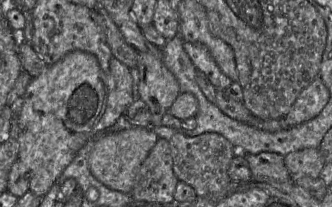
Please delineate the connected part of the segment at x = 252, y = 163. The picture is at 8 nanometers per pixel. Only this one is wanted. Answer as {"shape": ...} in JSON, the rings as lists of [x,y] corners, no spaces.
{"shape":[[[272,152],[243,155],[249,164],[253,178],[270,178],[279,182],[292,181],[292,175],[282,155]]]}

